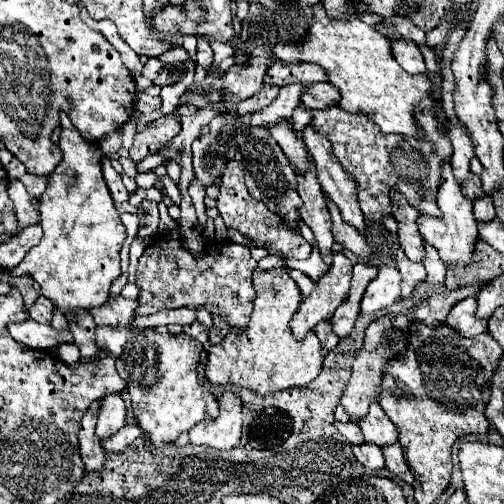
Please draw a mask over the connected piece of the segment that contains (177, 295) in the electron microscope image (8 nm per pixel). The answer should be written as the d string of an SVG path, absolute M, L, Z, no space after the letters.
M158 236L152 246L144 248L138 262L136 286L140 292L136 314L148 316L170 308L190 306L196 310L198 306L206 306L210 314L218 314L220 318L228 320L230 328L244 330L252 314L254 268L256 260L252 258L248 246L234 242L210 242L206 252L196 258L182 246L182 242Z

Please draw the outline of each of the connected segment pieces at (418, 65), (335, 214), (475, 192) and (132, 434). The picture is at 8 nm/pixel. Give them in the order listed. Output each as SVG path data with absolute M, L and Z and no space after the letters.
M394 40L390 46L392 46L392 56L406 72L410 72L410 74L426 72L422 52L412 40Z
M328 202L328 212L330 212L330 218L332 218L334 240L338 244L342 244L346 250L354 252L356 256L368 258L372 254L370 246L366 244L366 240L352 226L348 226L348 222L344 222L344 218L340 216L340 210L336 210L336 204L334 202Z
M472 174L462 182L462 190L464 190L464 196L468 196L470 200L478 198L484 194L484 188L482 188L482 182L480 182L480 176L478 174Z
M136 422L132 424L124 424L116 434L112 434L112 438L106 438L102 444L104 444L104 450L106 452L122 452L126 450L138 436L140 436L140 426L136 426Z

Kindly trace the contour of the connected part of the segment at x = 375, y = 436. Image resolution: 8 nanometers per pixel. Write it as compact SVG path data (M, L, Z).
M372 402L372 406L368 408L366 418L364 420L360 418L358 426L362 428L362 434L364 434L366 442L386 446L386 444L394 444L398 440L396 426L390 422L390 418L384 414L384 410L380 408L378 402Z

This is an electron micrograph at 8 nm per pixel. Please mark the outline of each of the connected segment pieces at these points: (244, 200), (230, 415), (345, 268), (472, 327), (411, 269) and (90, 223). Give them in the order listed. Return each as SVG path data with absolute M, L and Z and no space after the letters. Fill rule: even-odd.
M230 160L227 163L226 173L224 174L224 186L220 188L218 196L218 210L226 222L226 226L238 228L254 246L266 248L268 254L274 256L292 256L298 260L304 260L310 256L312 246L304 240L302 234L292 234L284 222L280 222L278 214L272 214L262 202L256 202L244 184L244 165L236 160Z
M224 392L220 398L220 414L216 418L204 418L190 430L190 442L218 450L230 450L240 444L242 430L242 398L236 392Z
M336 252L332 256L330 270L320 280L314 282L314 290L300 302L290 322L290 328L296 338L304 338L306 332L316 328L320 320L332 318L334 310L348 296L350 278L352 278L352 262L346 258L346 254Z
M472 296L464 298L450 310L446 324L454 330L460 330L460 334L464 334L466 338L478 336L488 330L488 320L484 318L484 322L480 322L480 318L476 318L476 298Z
M398 248L398 252L396 252L396 266L398 266L400 274L402 274L402 298L408 298L412 294L414 286L418 282L426 280L424 264L408 260L408 256L404 254L404 250Z
M66 114L60 120L62 134L58 146L64 156L38 200L44 236L40 244L28 250L20 264L40 284L44 296L68 314L76 308L90 310L102 306L108 300L110 284L122 272L120 250L126 240L126 228L102 176L100 146L84 140Z

